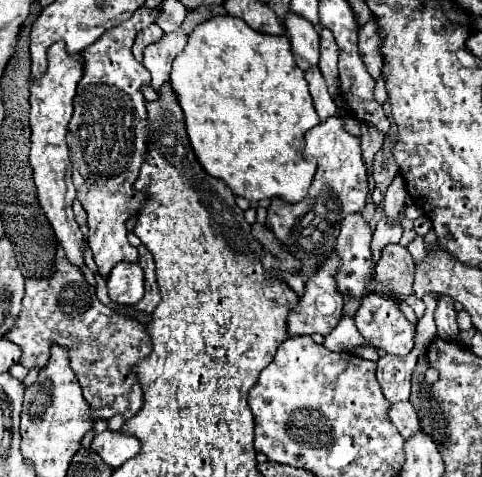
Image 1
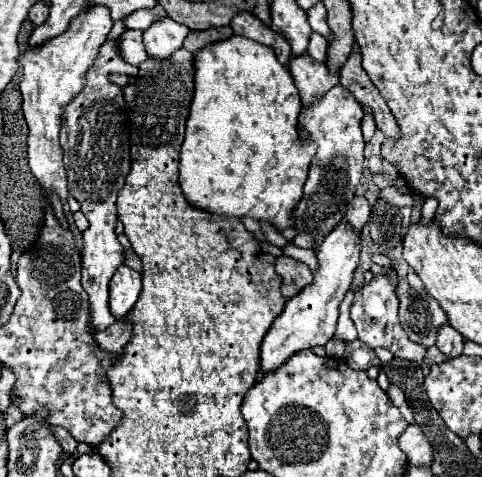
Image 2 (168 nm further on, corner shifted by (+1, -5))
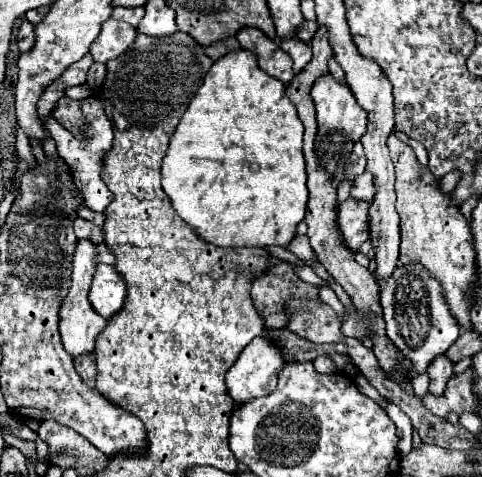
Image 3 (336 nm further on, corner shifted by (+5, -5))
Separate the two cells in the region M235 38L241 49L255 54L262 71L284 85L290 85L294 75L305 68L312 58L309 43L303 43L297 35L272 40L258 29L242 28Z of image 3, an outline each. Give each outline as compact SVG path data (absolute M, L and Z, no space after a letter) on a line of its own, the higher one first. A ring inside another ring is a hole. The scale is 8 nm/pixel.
M242 28L237 35L237 42L243 50L255 54L258 66L271 78L290 85L294 78L293 60L280 48L278 40L272 40L264 32L255 28Z
M297 35L290 37L289 39L278 39L280 48L293 60L294 73L298 74L306 64L310 63L312 58L311 47L309 43L303 43L298 39Z

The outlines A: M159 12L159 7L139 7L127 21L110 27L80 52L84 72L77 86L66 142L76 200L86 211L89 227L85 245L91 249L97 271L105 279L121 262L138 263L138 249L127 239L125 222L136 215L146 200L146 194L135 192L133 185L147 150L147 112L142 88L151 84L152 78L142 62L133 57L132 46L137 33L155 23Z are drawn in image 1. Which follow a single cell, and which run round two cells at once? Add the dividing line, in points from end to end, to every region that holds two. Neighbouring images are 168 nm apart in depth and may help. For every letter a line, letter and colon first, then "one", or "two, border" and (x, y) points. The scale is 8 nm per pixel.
A: one

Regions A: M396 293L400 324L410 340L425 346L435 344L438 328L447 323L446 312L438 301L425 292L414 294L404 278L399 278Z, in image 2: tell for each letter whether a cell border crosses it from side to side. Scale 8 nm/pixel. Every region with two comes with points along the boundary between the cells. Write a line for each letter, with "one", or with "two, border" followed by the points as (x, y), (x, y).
A: one

